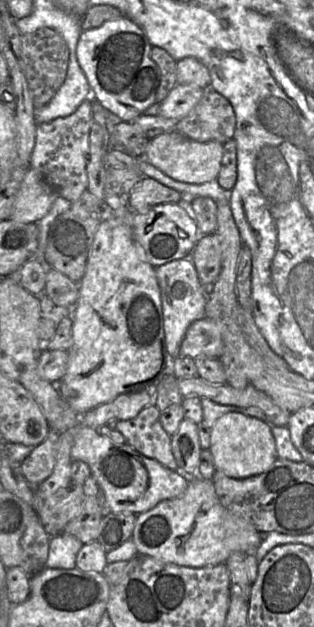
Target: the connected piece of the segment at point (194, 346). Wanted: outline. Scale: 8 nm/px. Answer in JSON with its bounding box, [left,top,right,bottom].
[179,318,223,358]

